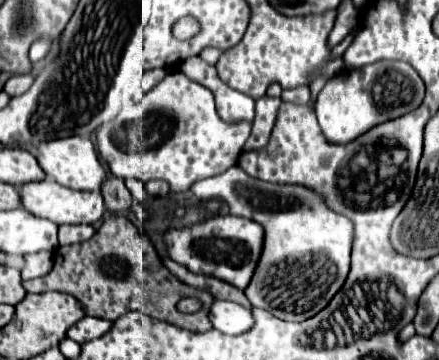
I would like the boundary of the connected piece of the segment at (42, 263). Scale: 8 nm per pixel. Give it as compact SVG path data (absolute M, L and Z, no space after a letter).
M37 252L25 256L25 268L21 270L23 280L33 280L39 276L45 276L53 268L53 258L49 252Z

